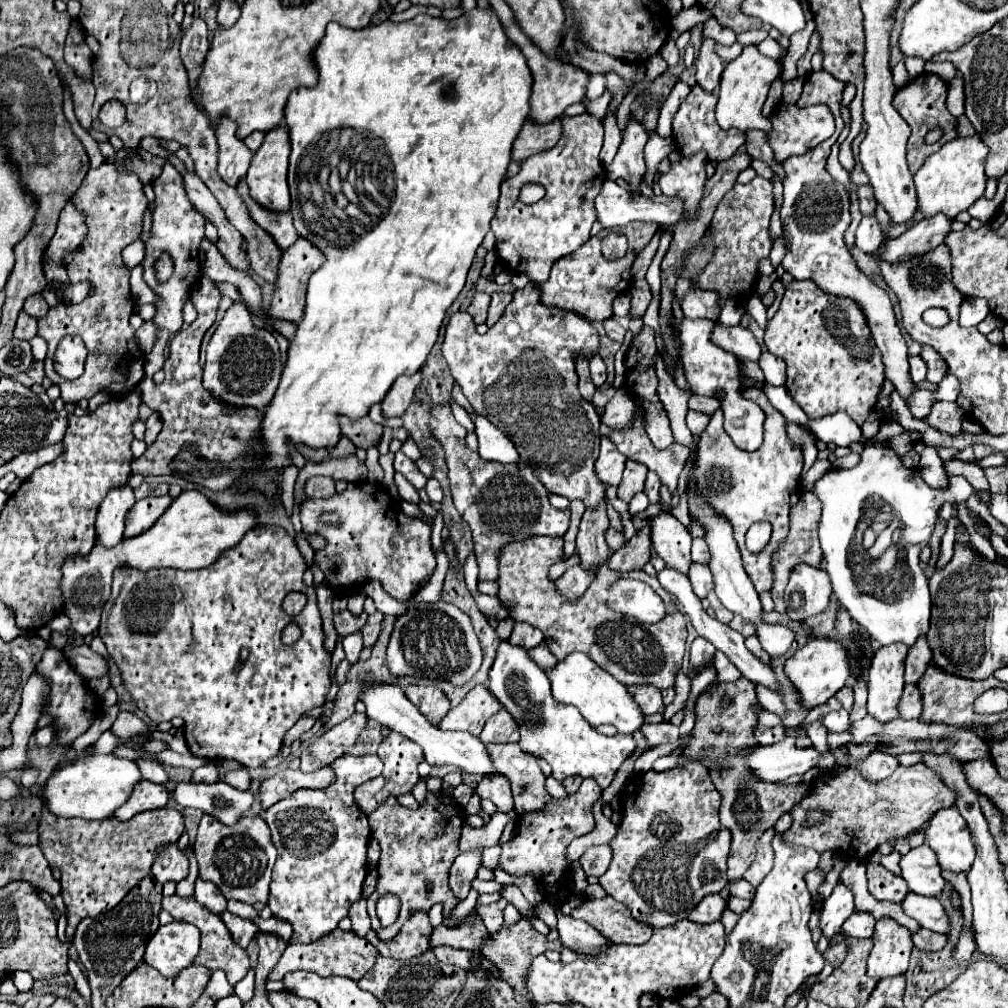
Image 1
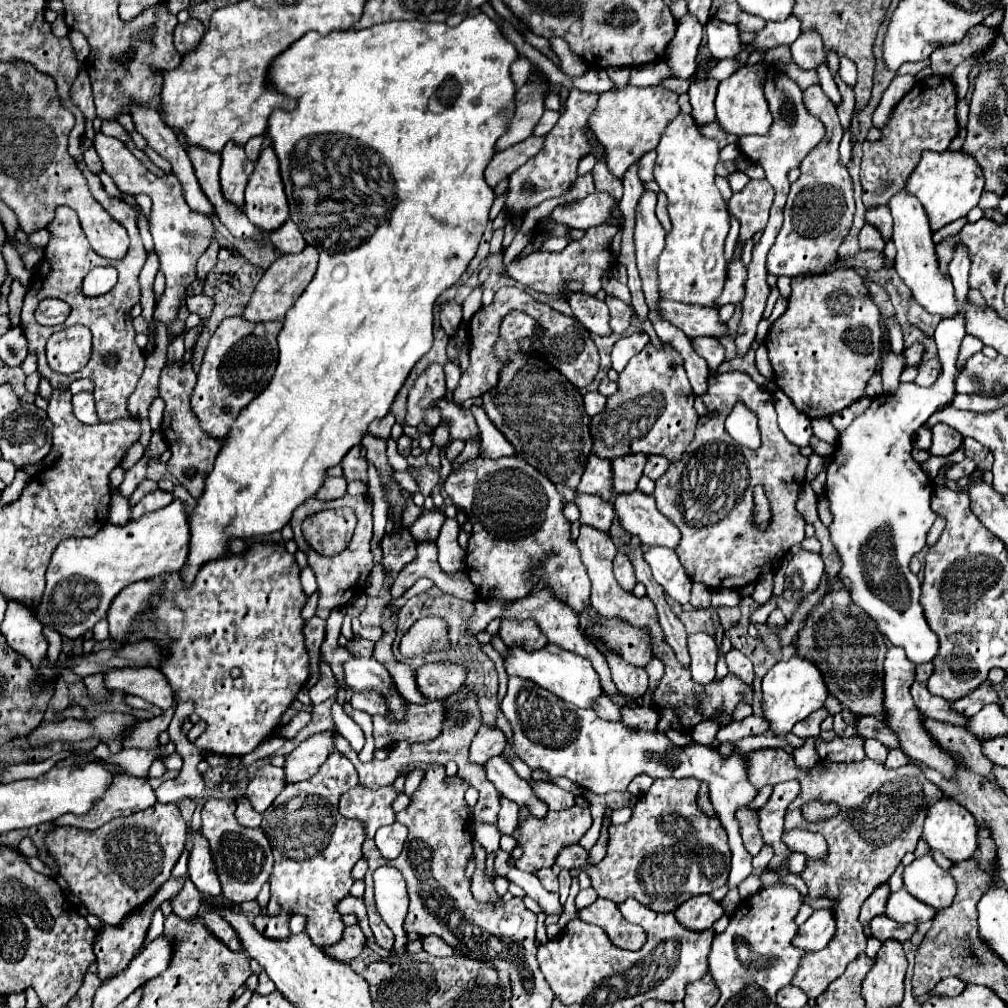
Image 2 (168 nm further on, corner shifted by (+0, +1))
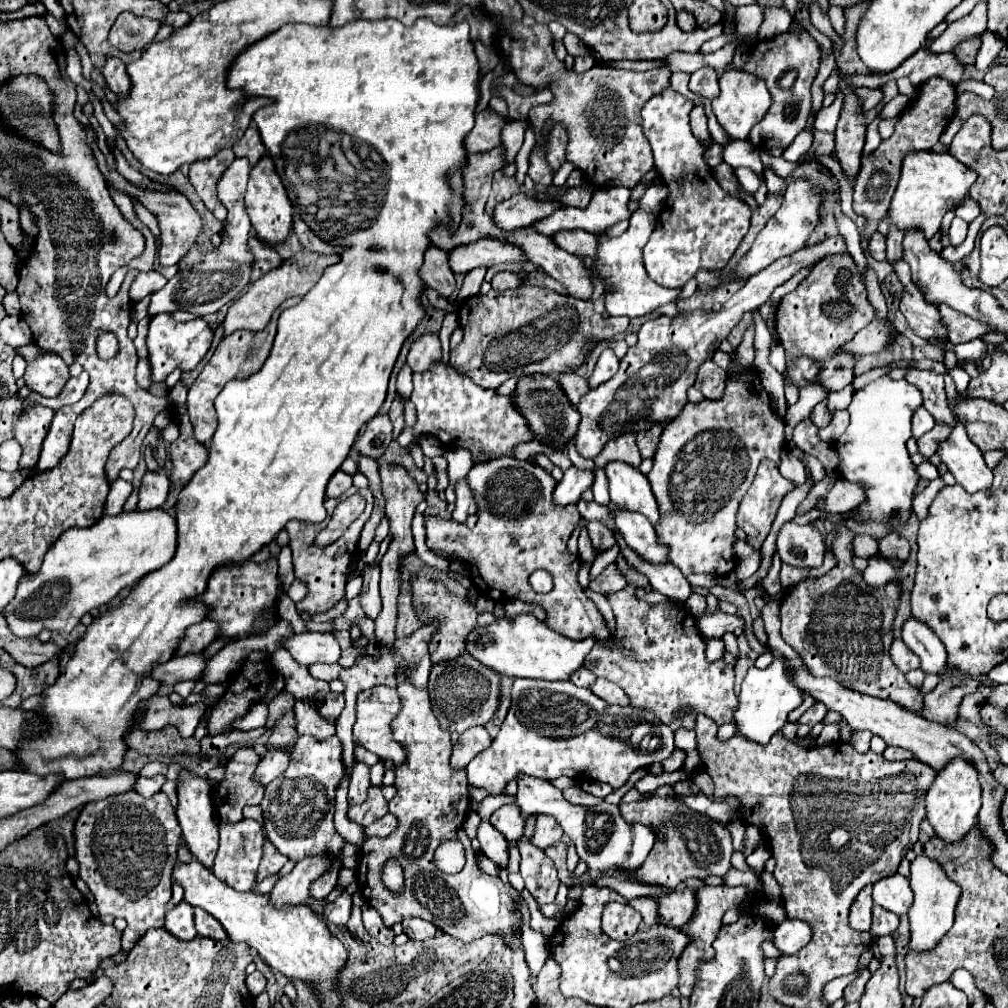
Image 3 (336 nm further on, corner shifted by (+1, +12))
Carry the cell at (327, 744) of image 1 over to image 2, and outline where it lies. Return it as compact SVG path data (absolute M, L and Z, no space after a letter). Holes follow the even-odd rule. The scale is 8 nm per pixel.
M329 730L301 742L285 758L285 764L283 764L285 782L291 784L291 782L301 782L301 780L311 778L319 770L319 764L323 764L323 760L329 756L331 750L333 750L333 744L331 744Z

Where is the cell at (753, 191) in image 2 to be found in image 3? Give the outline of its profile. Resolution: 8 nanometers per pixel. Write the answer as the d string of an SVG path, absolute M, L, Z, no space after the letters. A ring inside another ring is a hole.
M738 167L736 177L738 177L740 185L744 187L744 191L748 191L752 197L758 191L758 187L762 185L762 177L758 173L754 173L752 169L746 169L746 167Z

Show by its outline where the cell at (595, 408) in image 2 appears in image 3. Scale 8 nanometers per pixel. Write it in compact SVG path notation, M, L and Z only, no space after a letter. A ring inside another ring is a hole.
M572 373L572 375L560 375L560 377L558 377L558 383L560 383L562 389L566 391L568 399L574 401L574 405L578 405L578 401L590 391L588 381L586 381L584 377L576 375L576 373Z

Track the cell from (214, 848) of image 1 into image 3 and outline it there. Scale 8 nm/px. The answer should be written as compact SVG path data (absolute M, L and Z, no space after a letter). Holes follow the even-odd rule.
M242 819L238 823L220 823L220 849L212 867L212 873L238 891L250 891L256 883L256 871L264 849L264 829L254 819Z

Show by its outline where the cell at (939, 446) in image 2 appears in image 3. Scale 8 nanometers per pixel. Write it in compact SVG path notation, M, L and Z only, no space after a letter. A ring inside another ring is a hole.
M936 425L932 431L924 433L924 435L918 439L920 455L924 455L924 459L930 459L930 457L936 453L938 445L940 445L946 437L950 437L950 433L952 433L952 425Z

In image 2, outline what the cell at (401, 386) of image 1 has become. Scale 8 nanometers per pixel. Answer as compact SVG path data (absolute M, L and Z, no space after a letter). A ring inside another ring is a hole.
M387 414L383 420L375 420L375 422L371 422L371 426L369 426L369 434L371 436L375 436L375 438L389 438L391 436L391 428L393 428L393 424L395 424L395 418L393 418L393 414Z

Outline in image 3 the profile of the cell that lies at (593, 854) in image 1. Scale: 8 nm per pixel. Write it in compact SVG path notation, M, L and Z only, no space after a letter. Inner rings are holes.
M538 815L536 821L536 833L530 839L530 843L534 843L540 849L552 847L554 843L562 843L564 841L564 833L562 827L558 825L558 821L554 821L554 817L548 815Z

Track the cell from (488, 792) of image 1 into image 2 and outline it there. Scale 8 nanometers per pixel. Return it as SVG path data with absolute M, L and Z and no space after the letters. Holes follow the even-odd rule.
M503 798L503 804L501 804L499 816L497 816L497 828L499 828L499 832L511 836L515 832L517 824L519 824L519 806L511 804L511 800Z

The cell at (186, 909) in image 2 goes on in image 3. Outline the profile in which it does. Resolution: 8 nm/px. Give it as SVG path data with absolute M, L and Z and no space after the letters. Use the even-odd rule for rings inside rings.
M180 901L166 913L166 923L164 927L174 933L178 939L194 939L196 929L194 929L194 907L186 905L186 901Z

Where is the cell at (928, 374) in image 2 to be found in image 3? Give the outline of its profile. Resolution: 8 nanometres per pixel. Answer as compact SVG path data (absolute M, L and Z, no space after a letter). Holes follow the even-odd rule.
M912 369L906 375L906 381L916 385L922 391L924 407L934 415L936 423L948 423L954 425L954 417L950 409L946 407L946 393L944 393L944 379L936 371L922 371Z

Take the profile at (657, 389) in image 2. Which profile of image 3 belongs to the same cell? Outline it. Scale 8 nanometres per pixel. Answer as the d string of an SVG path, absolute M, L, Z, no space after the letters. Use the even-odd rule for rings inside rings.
M840 235L828 237L822 243L804 247L788 257L774 261L762 273L750 277L748 283L738 293L734 293L718 313L696 309L680 313L678 317L662 315L648 319L638 331L638 343L630 347L626 357L620 361L618 373L610 381L598 385L598 389L592 389L576 405L582 415L576 435L578 453L582 457L594 459L612 437L622 433L640 433L642 429L650 427L650 421L658 421L662 427L674 421L674 417L678 417L678 413L682 413L684 405L688 403L686 391L694 385L698 367L702 361L712 357L712 353L718 349L718 343L726 339L738 319L746 311L754 311L764 305L778 285L794 277L798 271L812 267L812 263L816 263L820 257L828 257L832 253L846 253L846 243Z

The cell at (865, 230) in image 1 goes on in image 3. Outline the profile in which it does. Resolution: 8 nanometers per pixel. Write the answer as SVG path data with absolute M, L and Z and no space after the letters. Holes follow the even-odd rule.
M876 231L870 241L868 241L868 255L871 255L876 261L884 261L886 259L886 245L884 245L884 235L880 231Z

